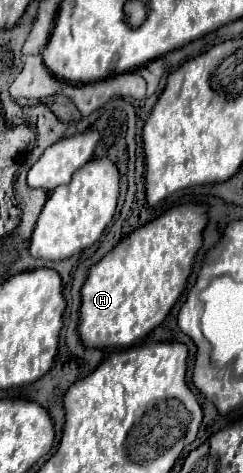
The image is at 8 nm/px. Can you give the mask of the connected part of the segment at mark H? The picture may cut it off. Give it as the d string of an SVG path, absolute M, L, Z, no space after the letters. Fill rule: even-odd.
M179 205L157 217L155 221L139 227L125 239L121 239L99 263L89 267L85 285L81 287L79 309L79 335L88 348L127 348L139 339L147 337L167 317L175 301L185 289L191 275L193 259L201 247L201 233L207 225L207 213L203 205Z

